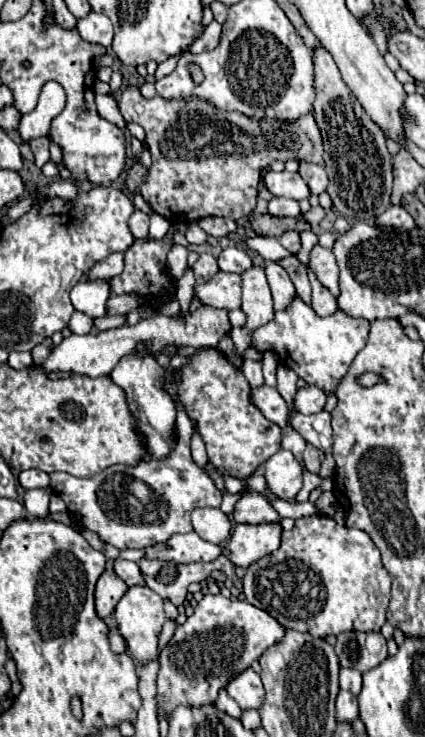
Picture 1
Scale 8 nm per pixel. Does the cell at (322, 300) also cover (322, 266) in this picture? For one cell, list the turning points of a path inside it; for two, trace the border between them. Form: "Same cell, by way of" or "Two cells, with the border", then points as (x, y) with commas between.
Two cells, with the border (309, 268), (317, 275), (319, 282), (325, 288), (328, 288), (328, 291), (331, 291), (333, 296), (337, 297)

